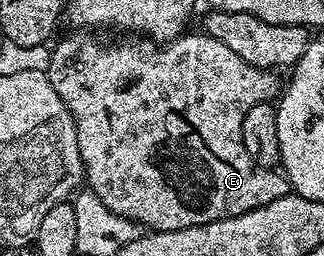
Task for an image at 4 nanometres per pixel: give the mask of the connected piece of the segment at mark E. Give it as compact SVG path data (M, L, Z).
M185 32L180 38L174 38L173 41L164 44L154 44L149 40L96 42L89 35L92 33L73 33L77 34L63 39L57 47L52 47L47 71L49 83L51 88L55 88L55 92L59 92L59 100L63 100L63 104L73 113L73 122L77 126L77 143L81 153L83 175L85 174L86 180L89 181L86 182L88 189L92 190L95 196L99 196L99 200L103 200L103 204L107 204L107 208L111 208L111 212L129 218L136 222L138 227L148 228L153 232L182 230L246 214L259 209L260 206L271 204L290 193L289 180L284 173L268 166L260 166L251 156L251 152L247 152L241 135L243 116L247 116L249 109L255 104L278 97L279 85L277 86L276 73L273 70L264 70L258 66L247 64L247 60L243 60L243 56L235 56L235 52L231 52L231 48L227 48L227 44L223 44L223 40L215 40L210 34L204 32L198 32L198 34Z

